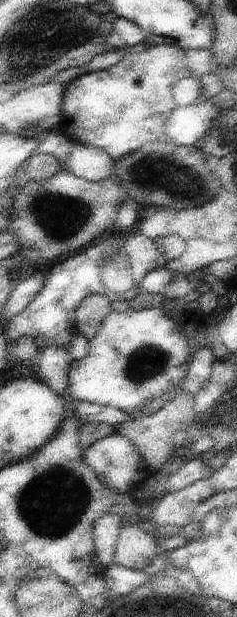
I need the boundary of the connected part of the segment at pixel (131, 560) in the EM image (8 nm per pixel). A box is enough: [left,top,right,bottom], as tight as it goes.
[116,525,163,569]

